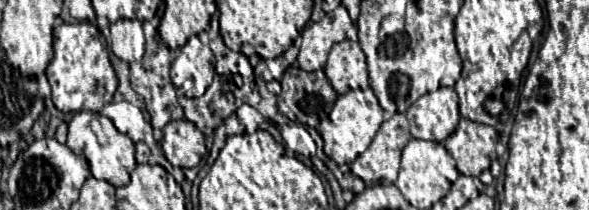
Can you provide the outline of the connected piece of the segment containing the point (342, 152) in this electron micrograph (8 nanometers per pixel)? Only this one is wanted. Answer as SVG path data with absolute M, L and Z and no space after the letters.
M357 89L345 95L339 95L331 113L329 121L321 121L318 131L324 142L324 153L331 157L335 163L353 163L373 141L377 129L383 123L383 109L371 89Z

